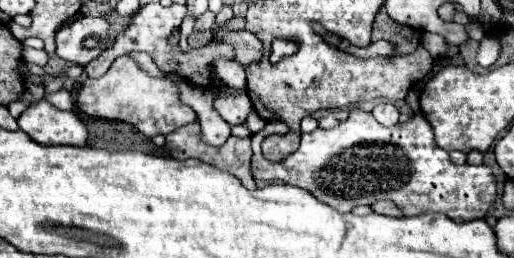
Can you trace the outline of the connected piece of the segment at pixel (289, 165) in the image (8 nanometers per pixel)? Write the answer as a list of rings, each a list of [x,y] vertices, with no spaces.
[[[352,110],[346,122],[330,130],[316,128],[310,134],[302,134],[300,148],[286,160],[268,162],[260,150],[262,140],[270,134],[286,132],[288,128],[282,122],[268,122],[252,136],[252,176],[264,182],[280,180],[300,186],[340,212],[384,198],[392,200],[404,216],[442,212],[454,222],[472,222],[484,218],[498,198],[492,168],[486,164],[454,164],[448,152],[438,148],[432,126],[420,114],[404,124],[386,128],[374,120],[372,112]]]

